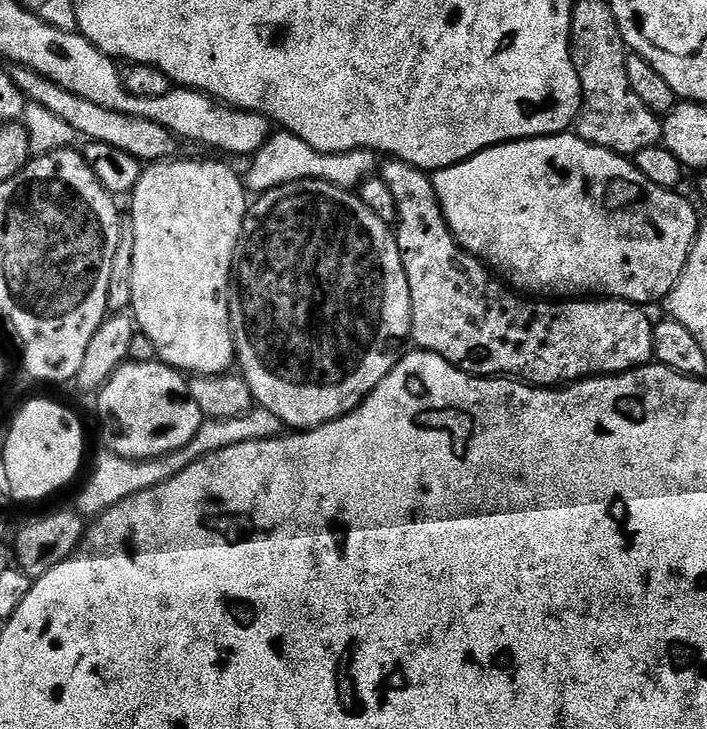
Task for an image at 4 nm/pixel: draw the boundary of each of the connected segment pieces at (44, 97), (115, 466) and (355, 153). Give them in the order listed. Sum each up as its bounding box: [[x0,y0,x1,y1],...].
[[7,64,178,162],[75,406,285,518],[242,130,378,193]]

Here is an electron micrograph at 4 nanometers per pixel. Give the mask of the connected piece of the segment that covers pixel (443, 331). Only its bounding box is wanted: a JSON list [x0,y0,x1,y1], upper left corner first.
[378,158,654,386]

